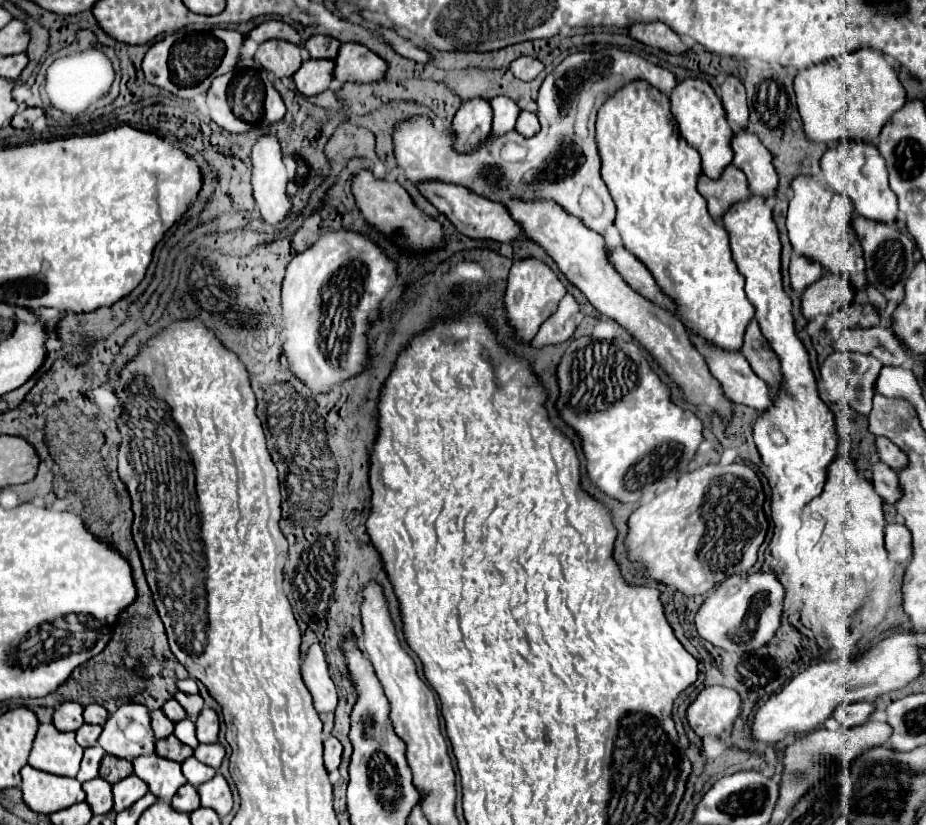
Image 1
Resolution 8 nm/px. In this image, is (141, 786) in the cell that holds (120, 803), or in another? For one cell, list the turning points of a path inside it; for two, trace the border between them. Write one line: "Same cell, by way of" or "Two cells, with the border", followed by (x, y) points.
Same cell, by way of (118, 796)

